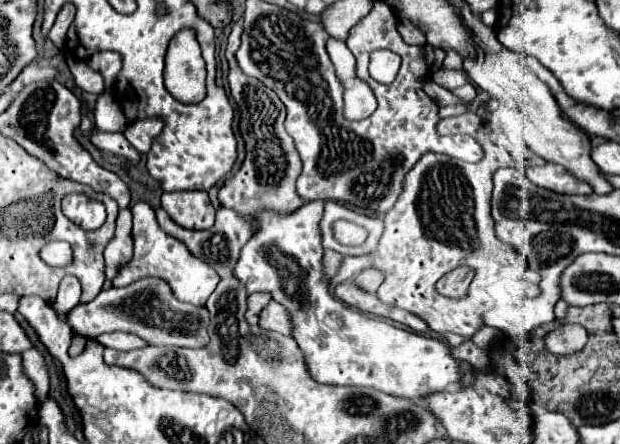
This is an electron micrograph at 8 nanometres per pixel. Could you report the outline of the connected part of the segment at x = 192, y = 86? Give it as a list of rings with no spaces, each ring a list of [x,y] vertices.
[[[184,29],[172,38],[167,49],[164,69],[166,89],[182,103],[198,103],[206,95],[204,79],[206,67],[199,43],[190,29]]]

